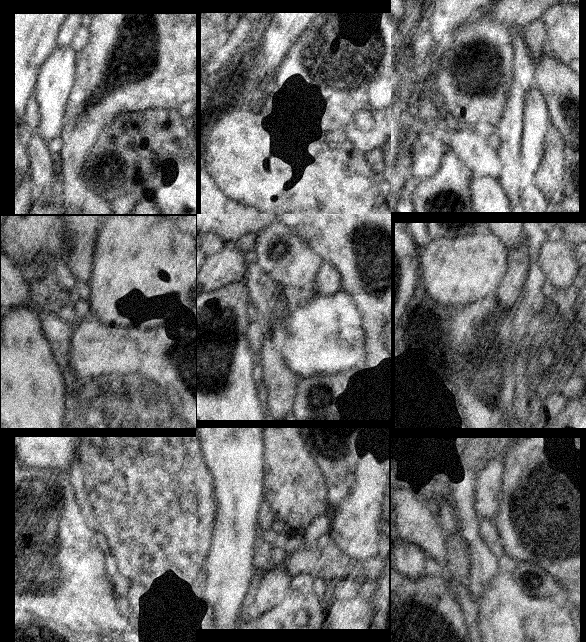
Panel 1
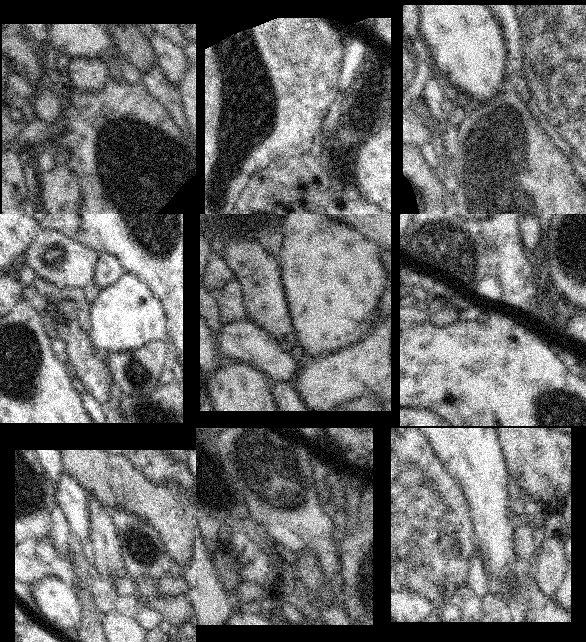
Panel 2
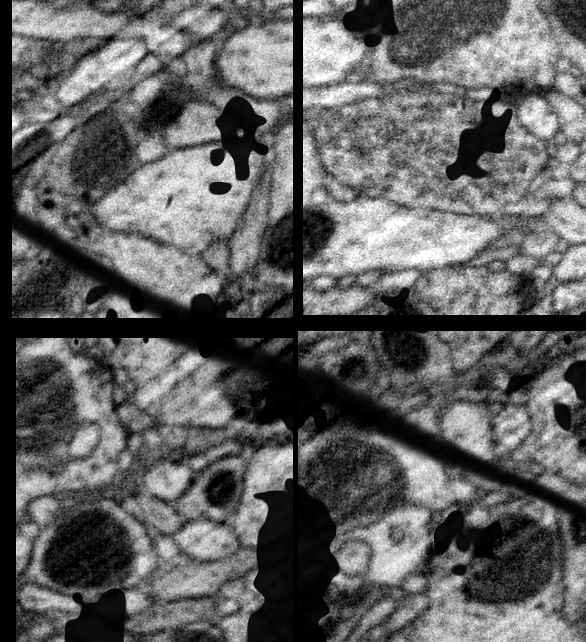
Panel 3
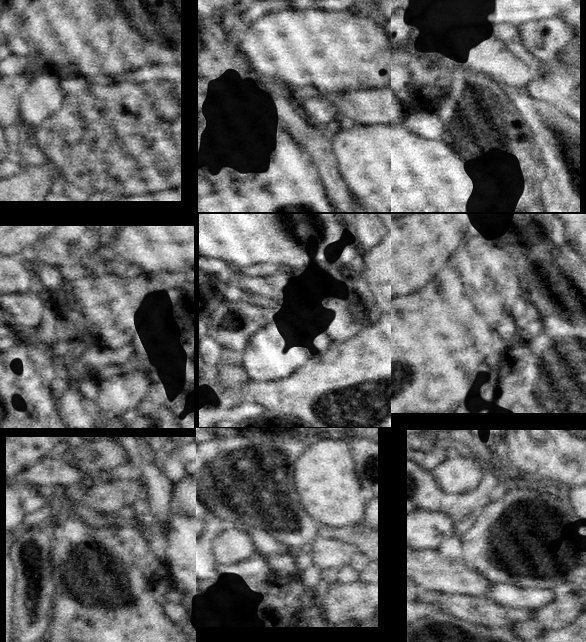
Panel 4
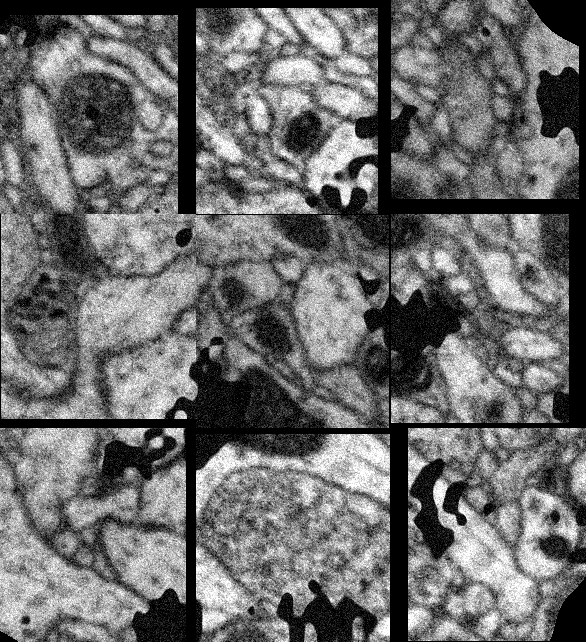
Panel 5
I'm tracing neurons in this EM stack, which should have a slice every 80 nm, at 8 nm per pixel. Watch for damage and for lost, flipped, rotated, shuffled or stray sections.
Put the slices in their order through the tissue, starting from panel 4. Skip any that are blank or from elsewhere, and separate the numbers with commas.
4, 3, 2, 1, 5

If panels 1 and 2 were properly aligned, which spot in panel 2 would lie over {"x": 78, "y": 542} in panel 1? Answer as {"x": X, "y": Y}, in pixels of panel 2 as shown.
{"x": 549, "y": 169}

